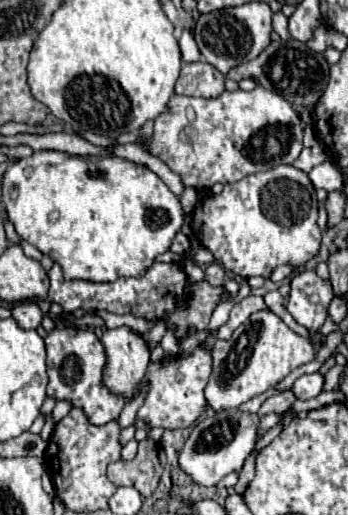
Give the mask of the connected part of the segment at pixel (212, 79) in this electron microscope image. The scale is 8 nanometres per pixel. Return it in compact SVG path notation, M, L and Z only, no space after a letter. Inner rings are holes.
M206 61L184 63L176 81L176 93L188 97L218 97L224 91L224 75Z

